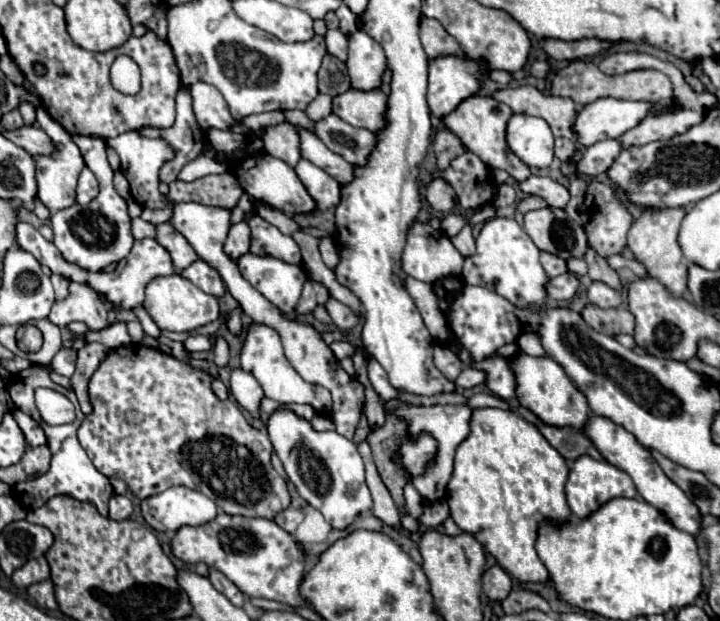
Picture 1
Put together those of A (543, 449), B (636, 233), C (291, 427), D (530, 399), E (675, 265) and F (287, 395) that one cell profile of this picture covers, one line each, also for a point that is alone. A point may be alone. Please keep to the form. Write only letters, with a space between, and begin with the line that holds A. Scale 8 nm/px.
A
B E
C
D
F

